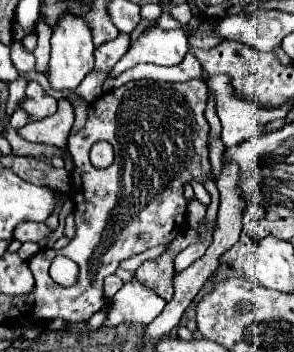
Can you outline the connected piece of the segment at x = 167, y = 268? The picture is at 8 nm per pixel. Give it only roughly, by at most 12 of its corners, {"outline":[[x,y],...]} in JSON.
{"outline":[[196,230],[174,238],[166,252],[140,266],[140,282],[172,298],[174,258],[200,240]]}

